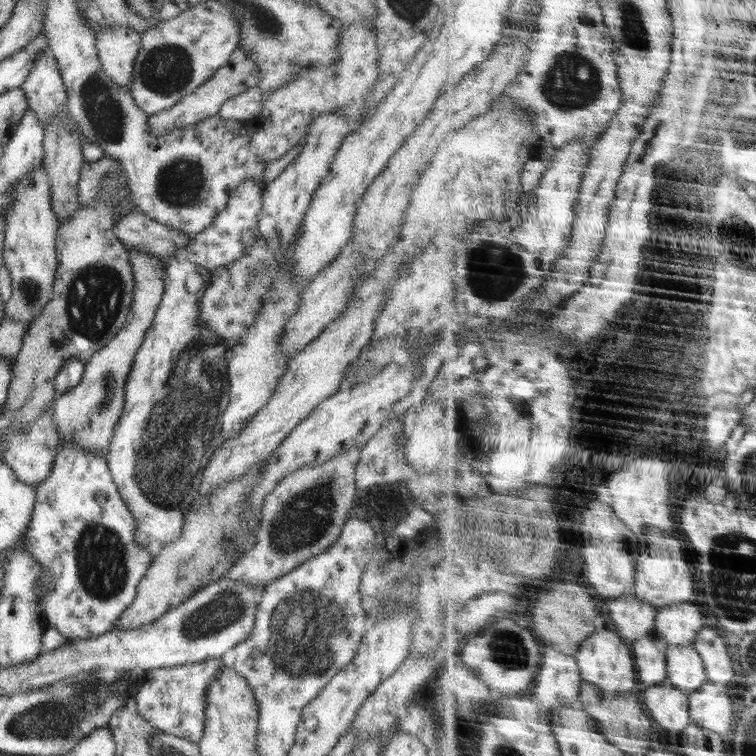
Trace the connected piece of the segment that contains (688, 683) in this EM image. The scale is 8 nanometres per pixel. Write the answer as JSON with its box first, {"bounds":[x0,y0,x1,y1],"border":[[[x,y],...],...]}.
{"bounds":[669,645,711,695],"border":[[[669,645],[669,679],[676,688],[690,695],[711,682],[696,645]]]}

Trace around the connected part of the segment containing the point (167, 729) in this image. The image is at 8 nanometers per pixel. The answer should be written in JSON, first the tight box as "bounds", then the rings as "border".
{"bounds":[134,658,226,743],"border":[[[209,658],[202,662],[145,671],[134,700],[138,714],[157,730],[197,743],[203,735],[207,686],[226,667],[221,658]]]}

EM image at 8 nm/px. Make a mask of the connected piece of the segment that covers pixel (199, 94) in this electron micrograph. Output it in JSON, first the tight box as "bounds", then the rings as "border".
{"bounds":[149,47,258,135],"border":[[[242,47],[236,48],[230,55],[228,63],[218,69],[206,83],[199,86],[194,92],[183,96],[174,106],[159,112],[158,114],[149,115],[149,127],[152,128],[152,135],[170,134],[176,128],[186,128],[191,124],[196,124],[204,119],[218,114],[220,107],[229,98],[248,90],[249,88],[258,87],[258,65],[252,61],[247,50]]]}

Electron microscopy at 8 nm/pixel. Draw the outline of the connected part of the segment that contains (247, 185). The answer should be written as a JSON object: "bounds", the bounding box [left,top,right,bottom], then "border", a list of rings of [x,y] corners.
{"bounds":[183,181,262,272],"border":[[[242,181],[227,200],[226,208],[223,208],[205,229],[193,235],[189,244],[183,248],[186,252],[184,260],[211,272],[240,258],[246,247],[261,236],[257,227],[262,210],[261,191],[260,186],[254,181]]]}

